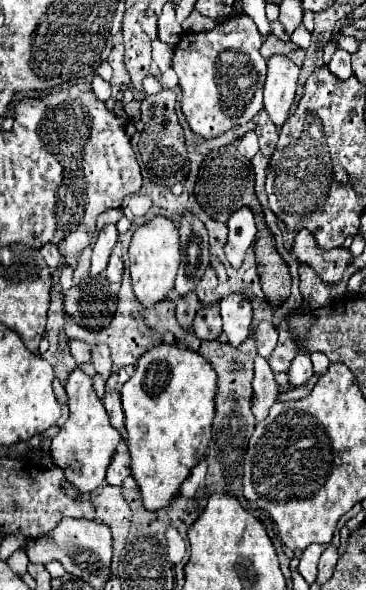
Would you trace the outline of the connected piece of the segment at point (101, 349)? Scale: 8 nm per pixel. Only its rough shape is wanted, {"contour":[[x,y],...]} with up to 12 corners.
{"contour":[[99,344],[91,350],[91,364],[107,380],[113,372],[109,348]]}

